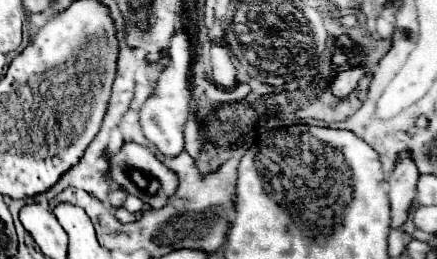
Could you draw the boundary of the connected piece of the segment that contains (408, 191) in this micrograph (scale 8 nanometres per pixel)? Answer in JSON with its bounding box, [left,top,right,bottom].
[389,153,419,227]

